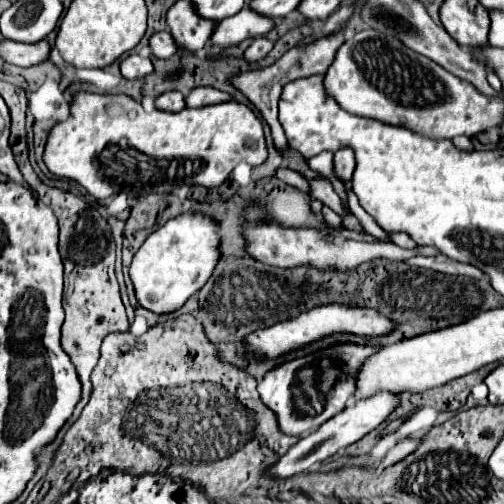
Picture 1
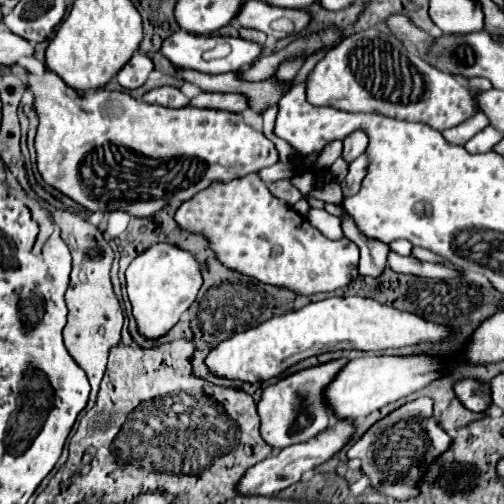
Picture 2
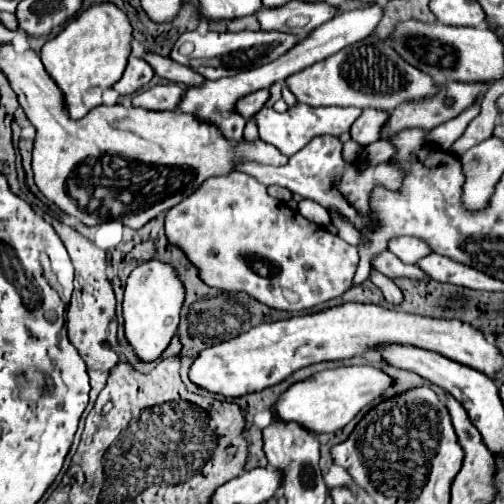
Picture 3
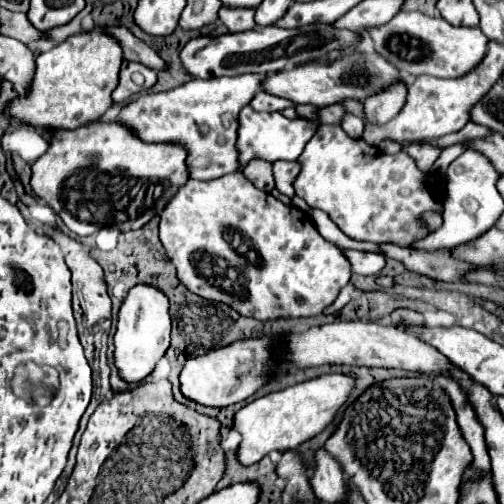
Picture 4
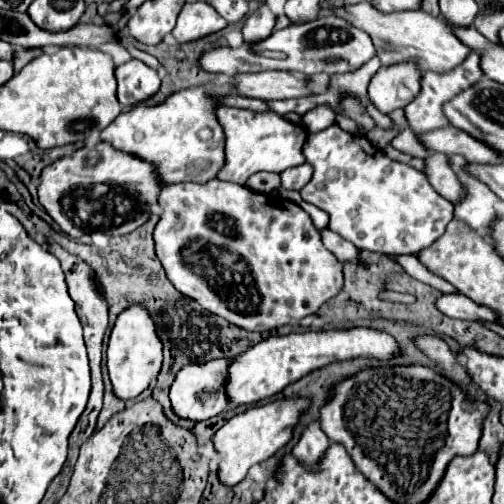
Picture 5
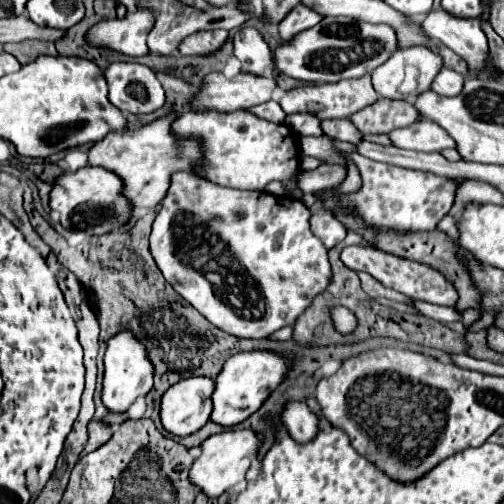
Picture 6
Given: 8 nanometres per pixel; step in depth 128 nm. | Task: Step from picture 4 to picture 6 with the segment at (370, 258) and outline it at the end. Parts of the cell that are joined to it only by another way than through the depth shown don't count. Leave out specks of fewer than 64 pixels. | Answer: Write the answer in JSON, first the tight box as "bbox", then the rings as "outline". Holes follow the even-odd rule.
{"bbox":[310,208,346,248],"outline":[[[322,208],[312,212],[312,216],[310,216],[310,228],[324,242],[326,248],[336,246],[346,236],[346,228],[332,216],[332,212],[324,212]]]}

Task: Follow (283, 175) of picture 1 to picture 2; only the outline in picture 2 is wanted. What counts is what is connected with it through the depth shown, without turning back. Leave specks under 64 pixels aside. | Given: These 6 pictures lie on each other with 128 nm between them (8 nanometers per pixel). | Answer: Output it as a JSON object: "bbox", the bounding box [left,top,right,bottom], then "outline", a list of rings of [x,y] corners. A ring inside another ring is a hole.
{"bbox":[310,182,344,204],"outline":[[[330,182],[330,184],[326,184],[326,186],[316,188],[310,196],[312,196],[312,198],[318,198],[318,200],[322,200],[322,202],[334,202],[334,204],[340,204],[340,202],[344,200],[342,188],[340,188],[340,184],[336,184],[336,182]]]}

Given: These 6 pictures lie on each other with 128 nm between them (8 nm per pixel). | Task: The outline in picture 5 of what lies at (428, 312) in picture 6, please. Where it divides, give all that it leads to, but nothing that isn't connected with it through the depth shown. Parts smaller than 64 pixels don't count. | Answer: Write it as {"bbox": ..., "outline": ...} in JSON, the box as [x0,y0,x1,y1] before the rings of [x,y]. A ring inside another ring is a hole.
{"bbox":[436,294,496,322],"outline":[[[444,294],[436,300],[436,308],[450,318],[458,320],[490,320],[496,322],[496,312],[486,306],[474,304],[464,294]]]}

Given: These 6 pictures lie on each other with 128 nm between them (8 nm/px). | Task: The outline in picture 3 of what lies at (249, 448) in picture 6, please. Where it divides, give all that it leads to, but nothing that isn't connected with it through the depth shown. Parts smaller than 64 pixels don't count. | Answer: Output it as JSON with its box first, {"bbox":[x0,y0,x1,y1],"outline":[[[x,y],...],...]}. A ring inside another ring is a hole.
{"bbox":[272,366,390,434],"outline":[[[342,366],[334,370],[322,370],[310,378],[296,382],[272,404],[272,412],[282,422],[296,422],[312,434],[336,432],[346,426],[368,402],[382,394],[390,386],[390,378],[372,366]]]}

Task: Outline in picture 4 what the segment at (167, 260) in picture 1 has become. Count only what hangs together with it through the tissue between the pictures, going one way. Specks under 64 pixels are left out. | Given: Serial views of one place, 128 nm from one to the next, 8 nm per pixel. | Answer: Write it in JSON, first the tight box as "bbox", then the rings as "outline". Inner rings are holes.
{"bbox":[114,284,170,384],"outline":[[[138,284],[134,286],[118,314],[116,334],[114,334],[114,364],[118,374],[128,384],[140,384],[156,366],[156,362],[166,354],[170,346],[170,312],[168,298],[152,286]]]}

